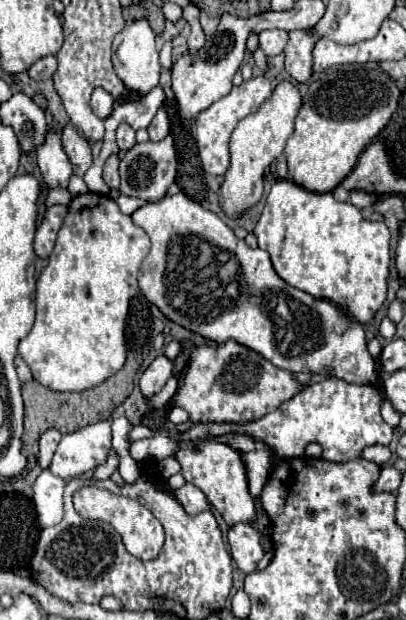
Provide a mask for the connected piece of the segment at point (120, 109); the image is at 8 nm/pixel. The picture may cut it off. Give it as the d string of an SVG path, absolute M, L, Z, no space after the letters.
M161 86L153 88L147 96L143 96L139 102L125 102L125 104L117 104L111 112L109 118L105 118L105 134L111 136L115 134L117 126L121 122L129 124L133 130L139 128L147 128L149 122L153 120L155 112L159 110L159 106L165 100L165 92Z

